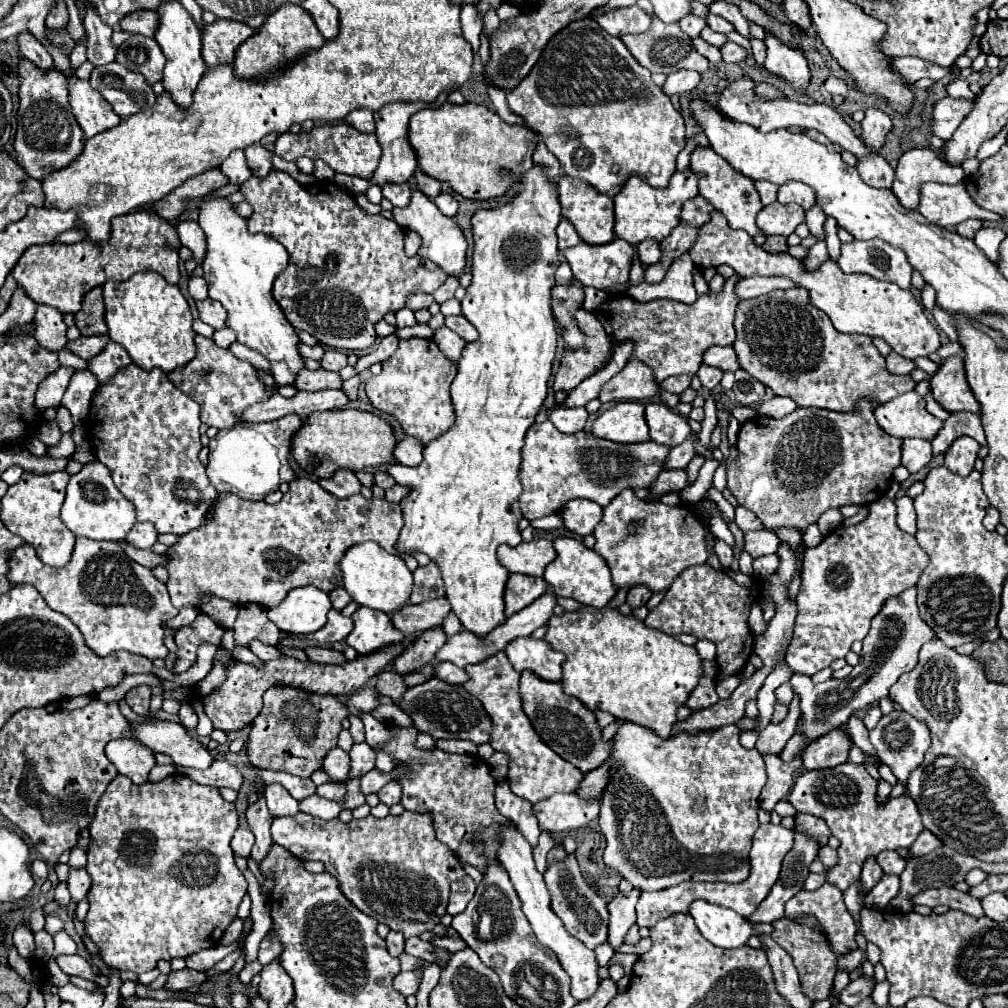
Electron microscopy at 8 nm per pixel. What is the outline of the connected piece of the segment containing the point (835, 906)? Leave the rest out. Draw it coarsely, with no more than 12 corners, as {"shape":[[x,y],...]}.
{"shape":[[823,883],[797,893],[787,917],[815,915],[839,955],[857,949],[843,893]]}

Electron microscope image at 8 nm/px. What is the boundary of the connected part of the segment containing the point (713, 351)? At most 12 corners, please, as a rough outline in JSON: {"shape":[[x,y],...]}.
{"shape":[[709,347],[703,363],[737,371],[733,347]]}

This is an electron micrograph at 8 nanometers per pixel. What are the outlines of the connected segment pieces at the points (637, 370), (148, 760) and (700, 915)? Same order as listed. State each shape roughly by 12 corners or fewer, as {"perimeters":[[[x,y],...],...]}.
{"perimeters":[[[627,361],[599,399],[647,399],[661,393],[653,369]],[[129,737],[105,755],[133,783],[145,783],[155,753]],[[705,899],[689,913],[713,945],[733,949],[753,935],[745,917]]]}

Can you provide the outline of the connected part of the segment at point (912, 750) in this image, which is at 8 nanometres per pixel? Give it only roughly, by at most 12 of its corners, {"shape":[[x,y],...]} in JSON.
{"shape":[[903,711],[883,715],[869,741],[907,791],[929,731]]}

